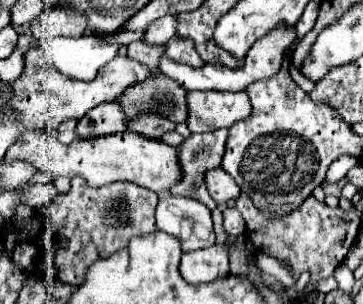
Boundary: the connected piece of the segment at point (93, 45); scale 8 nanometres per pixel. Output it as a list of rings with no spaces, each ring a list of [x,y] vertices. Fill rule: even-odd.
[[[93,35],[56,37],[52,43],[51,59],[54,67],[68,77],[83,81],[96,77],[96,71],[112,61],[120,49],[118,43],[106,43]]]

